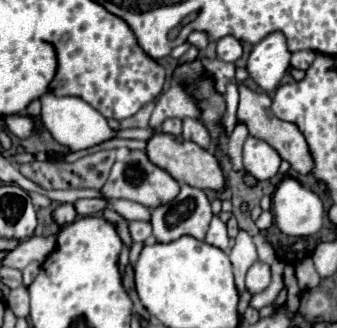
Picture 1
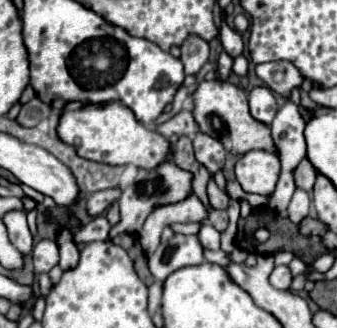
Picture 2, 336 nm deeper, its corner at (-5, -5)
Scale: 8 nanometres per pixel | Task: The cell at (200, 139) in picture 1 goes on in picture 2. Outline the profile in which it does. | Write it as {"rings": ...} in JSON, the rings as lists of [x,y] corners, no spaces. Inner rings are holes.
{"rings":[[[197,133],[197,137],[193,139],[193,147],[195,147],[195,157],[201,165],[205,165],[209,171],[219,171],[223,169],[225,163],[225,147],[221,145],[221,141],[217,141],[215,137],[209,137],[205,133]]]}

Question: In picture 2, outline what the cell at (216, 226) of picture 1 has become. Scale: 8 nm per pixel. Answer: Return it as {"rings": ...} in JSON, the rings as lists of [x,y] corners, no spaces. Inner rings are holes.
{"rings":[[[205,223],[205,225],[199,229],[199,241],[201,241],[203,247],[217,251],[217,249],[219,249],[219,231],[217,231],[211,223]]]}

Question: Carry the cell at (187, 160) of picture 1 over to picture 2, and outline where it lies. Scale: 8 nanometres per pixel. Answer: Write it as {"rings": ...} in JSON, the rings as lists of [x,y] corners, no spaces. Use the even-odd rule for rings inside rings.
{"rings":[[[83,101],[65,103],[57,125],[57,135],[63,143],[77,145],[79,157],[107,165],[135,165],[141,169],[153,169],[165,161],[169,149],[163,135],[139,123],[133,117],[133,111],[119,101],[107,101],[101,105]]]}

